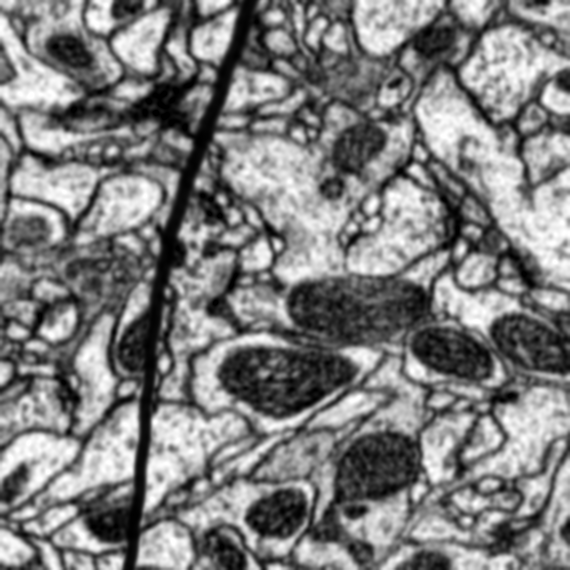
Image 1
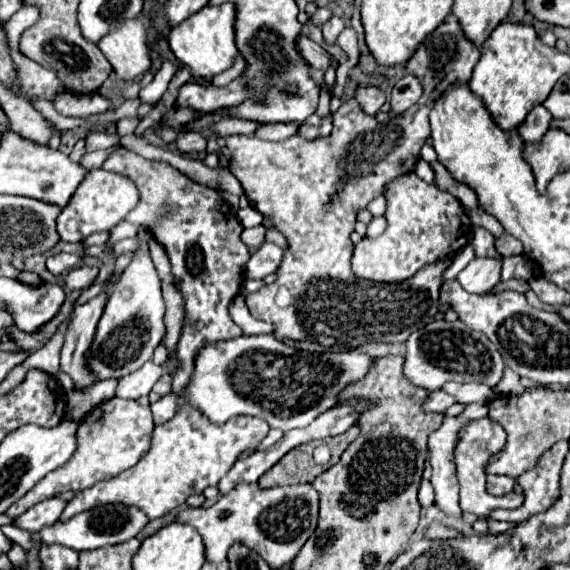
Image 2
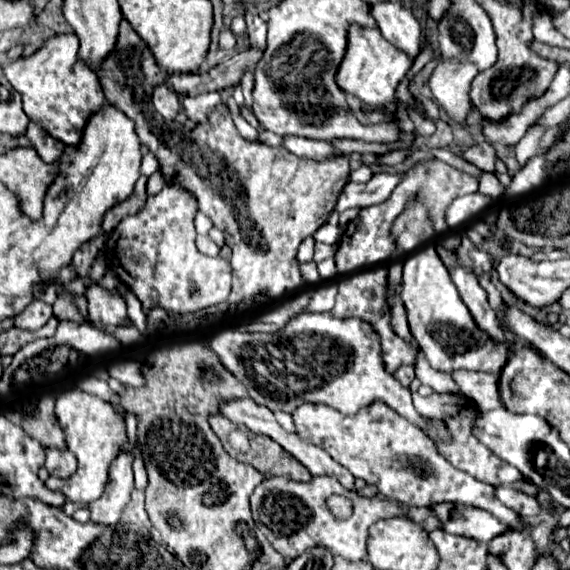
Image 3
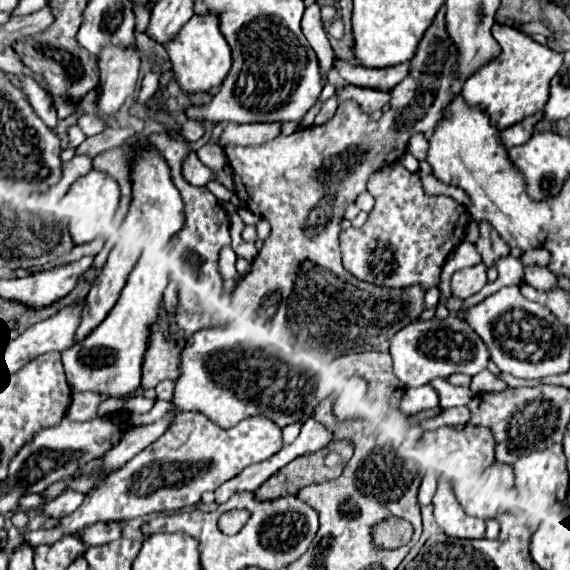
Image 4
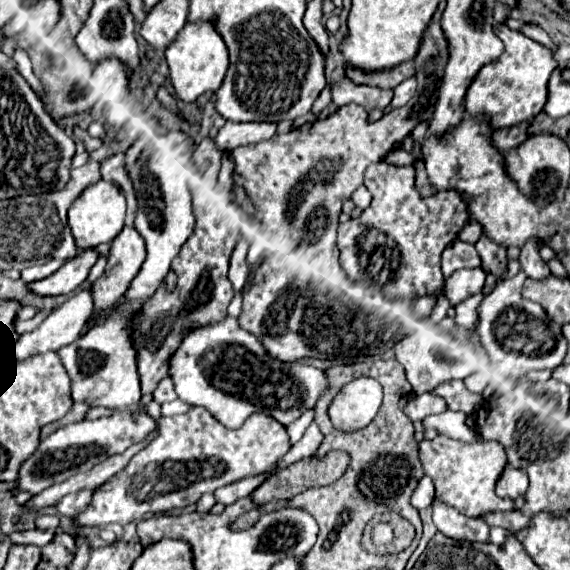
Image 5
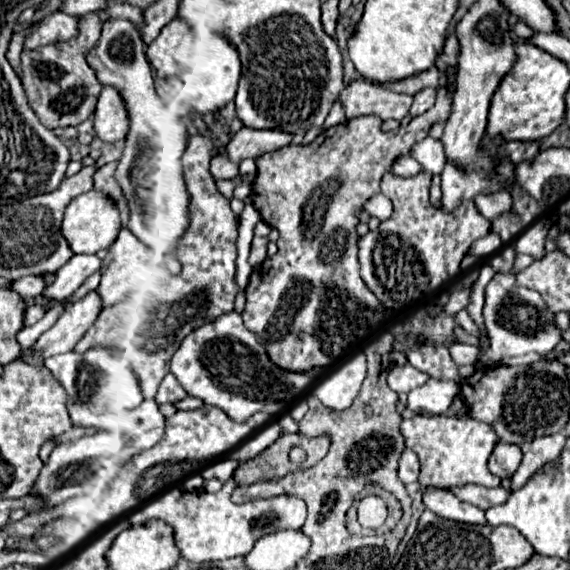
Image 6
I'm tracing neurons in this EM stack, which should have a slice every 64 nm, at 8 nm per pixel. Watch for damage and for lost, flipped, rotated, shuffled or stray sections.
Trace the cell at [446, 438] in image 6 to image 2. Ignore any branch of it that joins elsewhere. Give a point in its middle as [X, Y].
[484, 439]

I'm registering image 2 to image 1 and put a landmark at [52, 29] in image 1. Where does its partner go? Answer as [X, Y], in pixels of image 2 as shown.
[43, 27]

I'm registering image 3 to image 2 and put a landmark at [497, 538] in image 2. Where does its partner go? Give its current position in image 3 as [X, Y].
[67, 525]

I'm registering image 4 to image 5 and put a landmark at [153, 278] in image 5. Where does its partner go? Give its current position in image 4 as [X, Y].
[153, 274]

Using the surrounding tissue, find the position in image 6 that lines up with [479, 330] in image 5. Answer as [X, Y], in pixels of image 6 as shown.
[477, 312]

